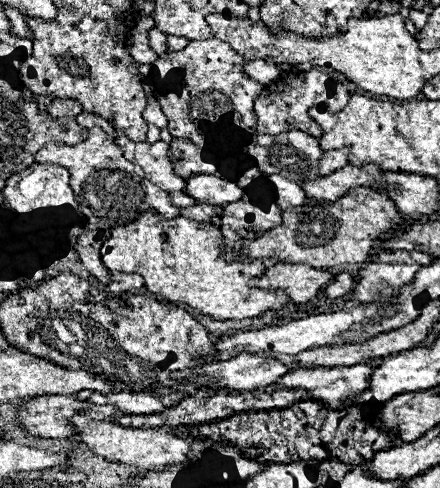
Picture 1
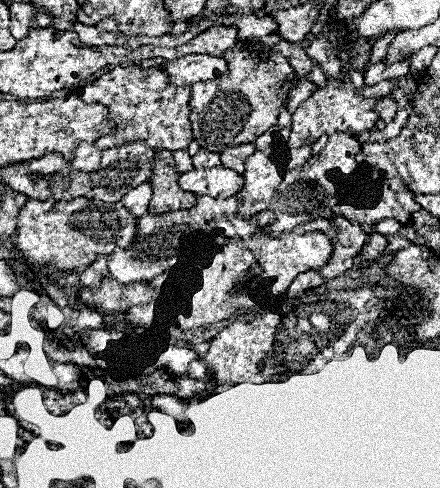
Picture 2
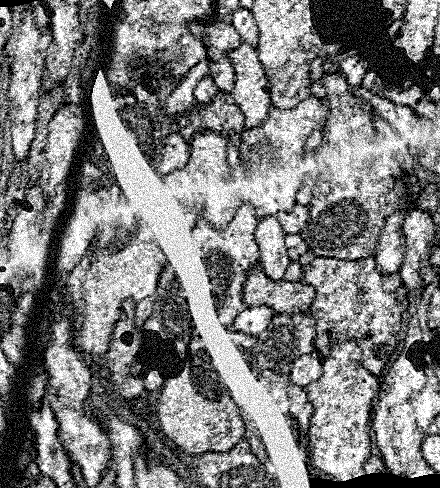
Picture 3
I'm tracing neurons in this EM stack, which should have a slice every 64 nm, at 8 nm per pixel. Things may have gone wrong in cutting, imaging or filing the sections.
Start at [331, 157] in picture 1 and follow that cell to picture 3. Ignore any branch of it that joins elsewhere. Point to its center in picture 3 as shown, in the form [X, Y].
[306, 368]

